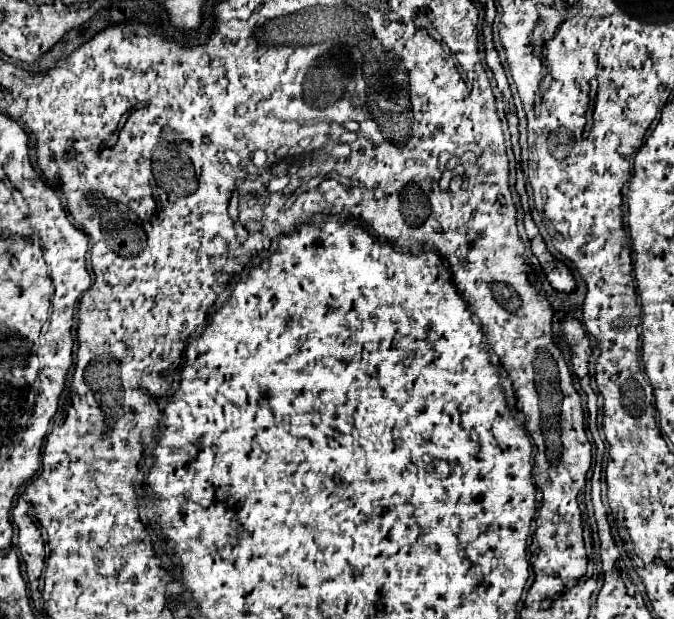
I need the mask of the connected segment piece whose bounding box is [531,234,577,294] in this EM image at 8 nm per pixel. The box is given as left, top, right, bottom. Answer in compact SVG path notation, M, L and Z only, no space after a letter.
M537 234L533 240L531 240L531 250L533 254L537 256L537 260L541 262L545 274L547 274L547 280L551 282L551 286L557 290L557 292L563 292L563 294L571 294L577 290L577 284L575 284L575 278L571 274L571 270L557 258L553 258L549 254L549 250L545 248L545 242L543 238Z

